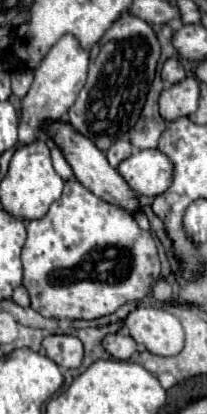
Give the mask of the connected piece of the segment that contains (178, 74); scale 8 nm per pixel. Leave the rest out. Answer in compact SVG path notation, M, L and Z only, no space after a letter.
M169 58L165 64L163 64L163 70L161 70L161 78L165 84L177 84L185 78L185 68L183 64L177 60L177 58Z

